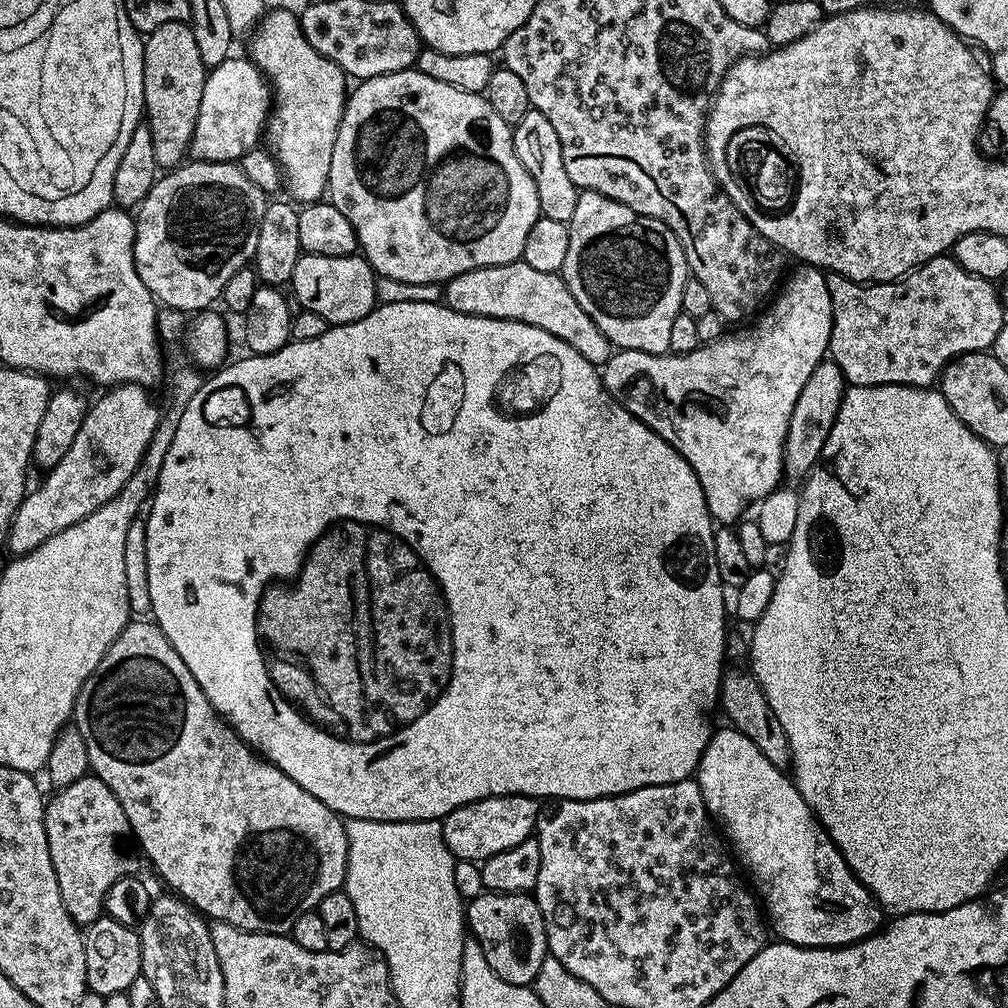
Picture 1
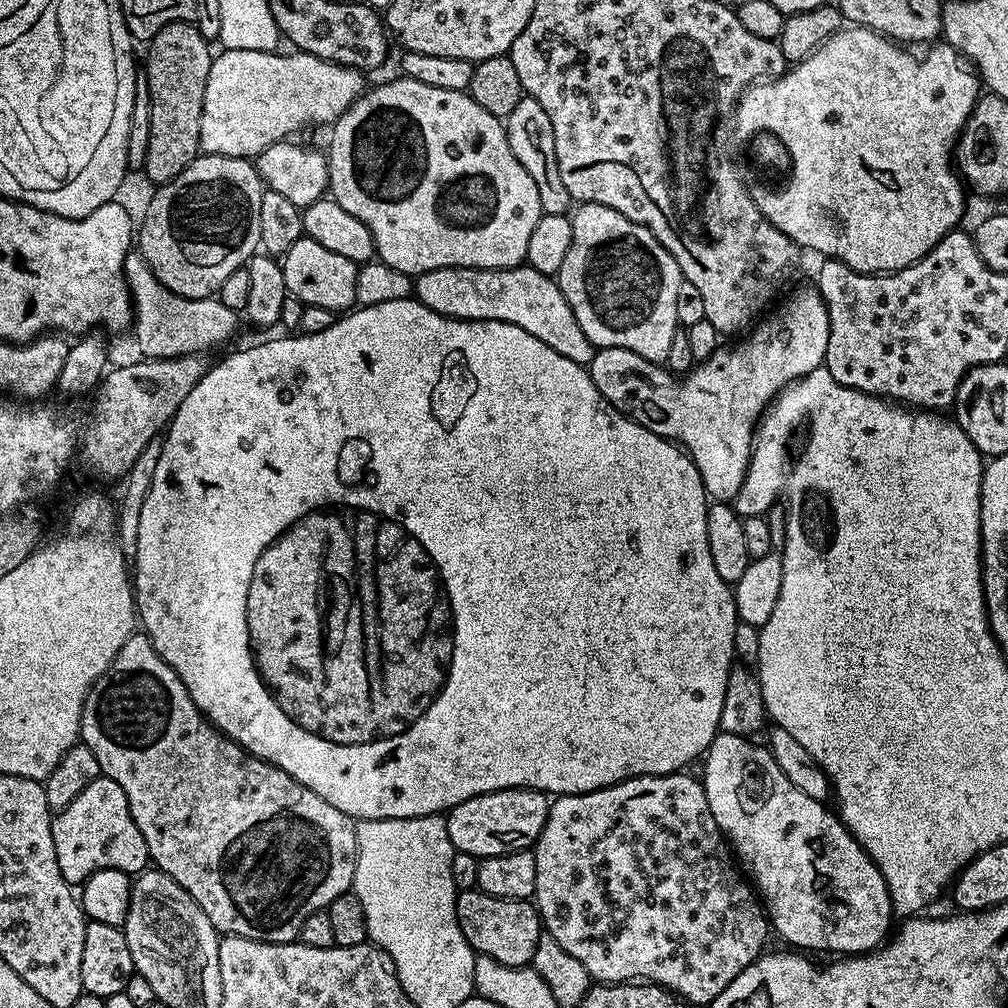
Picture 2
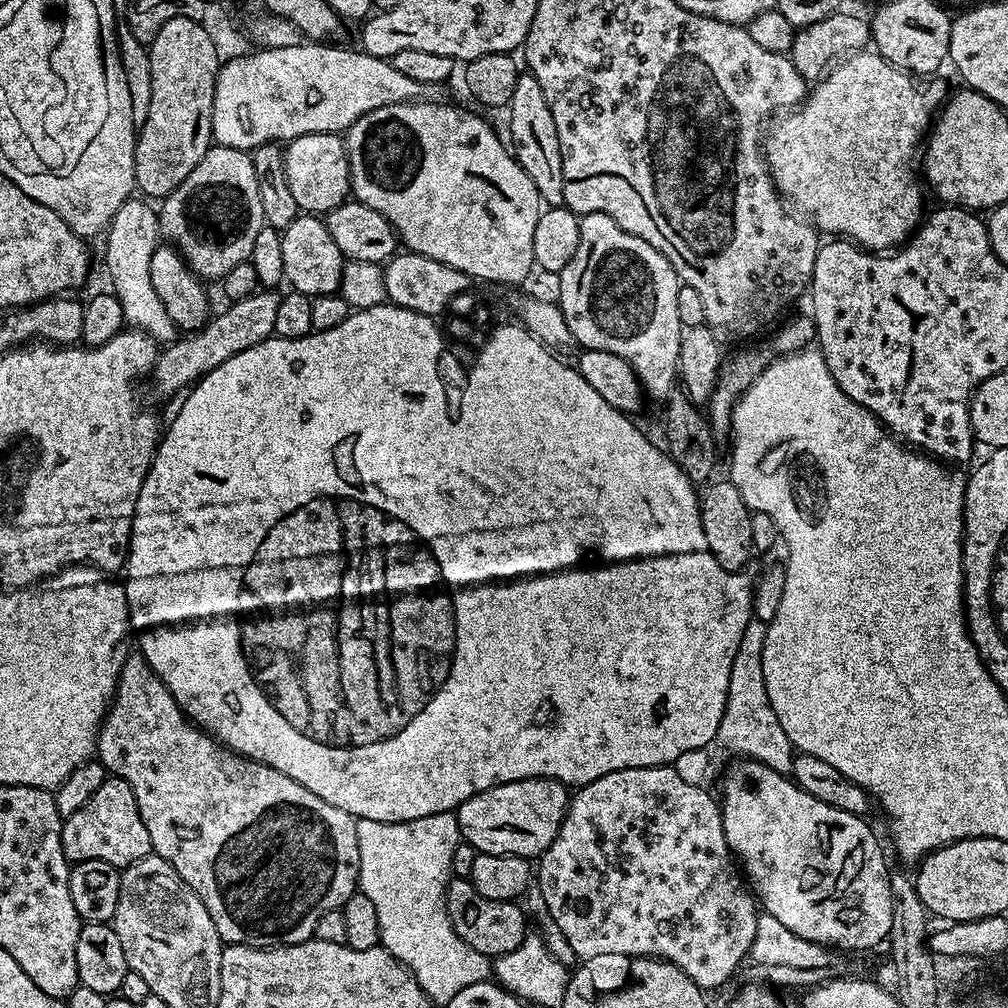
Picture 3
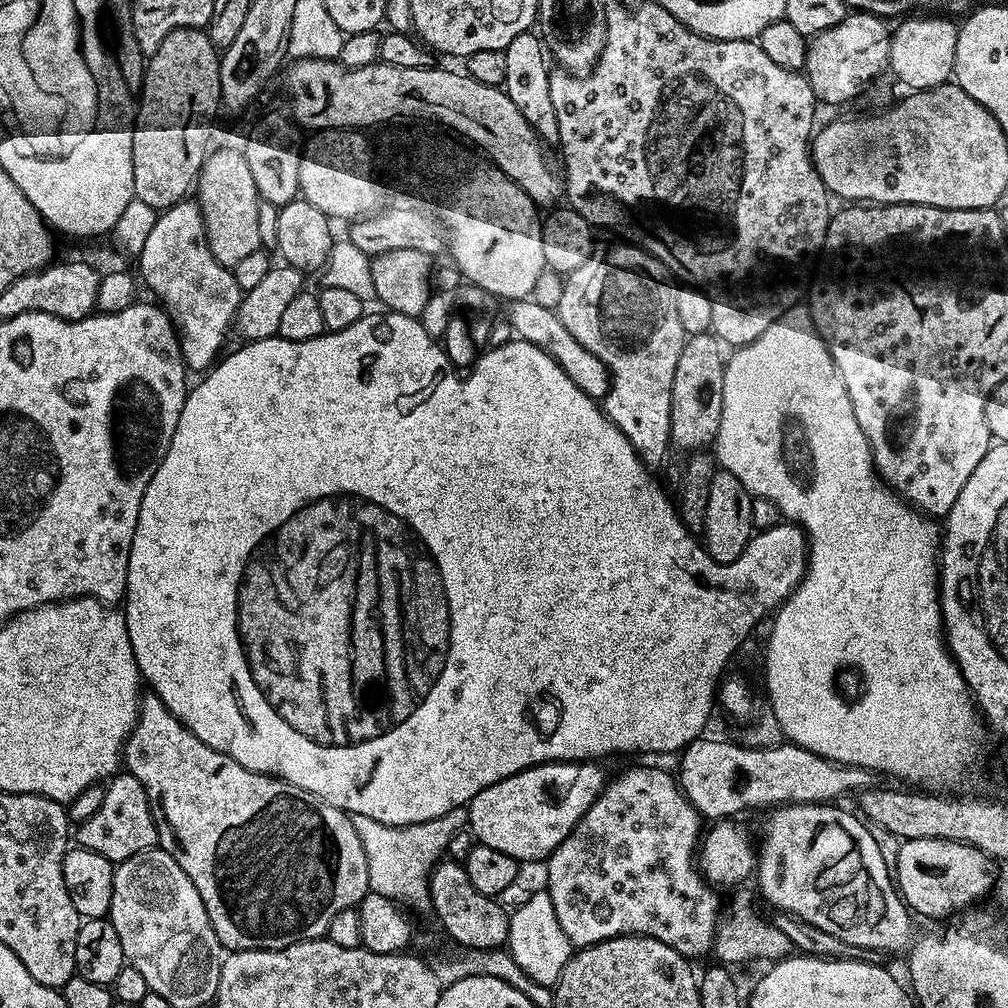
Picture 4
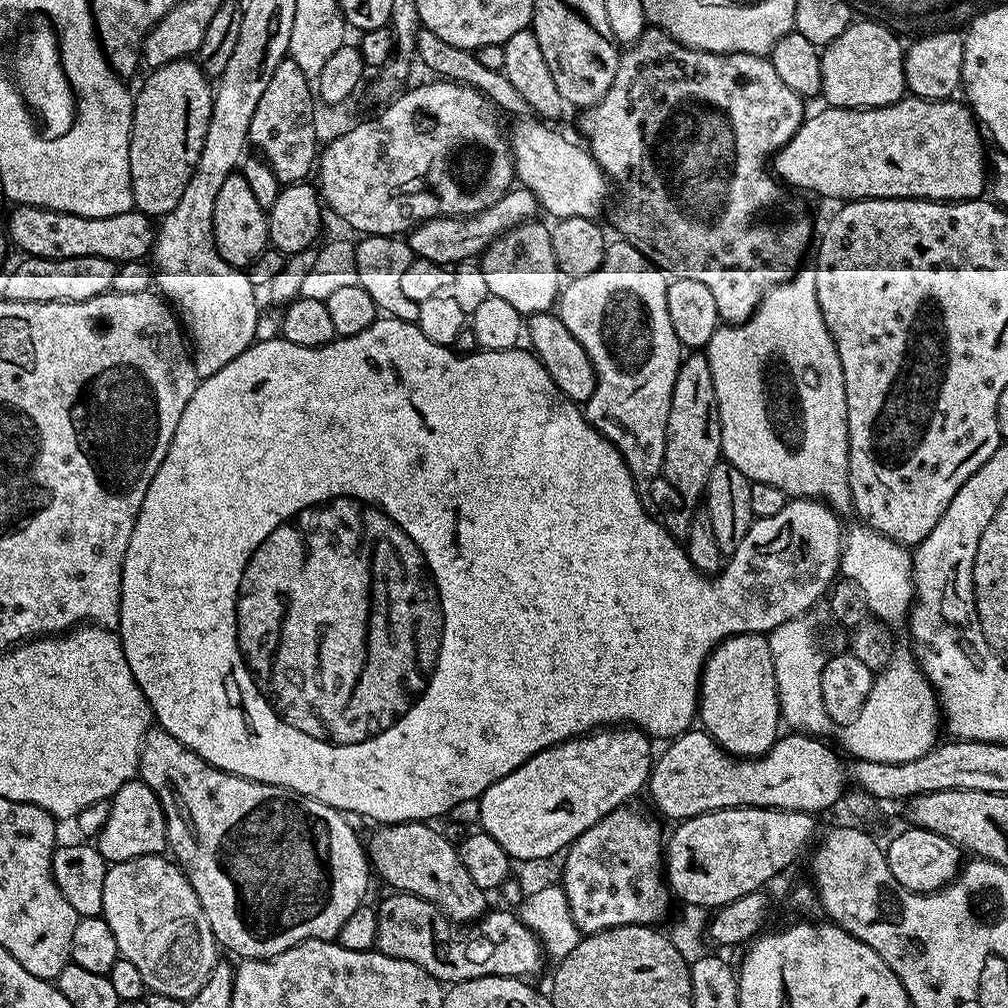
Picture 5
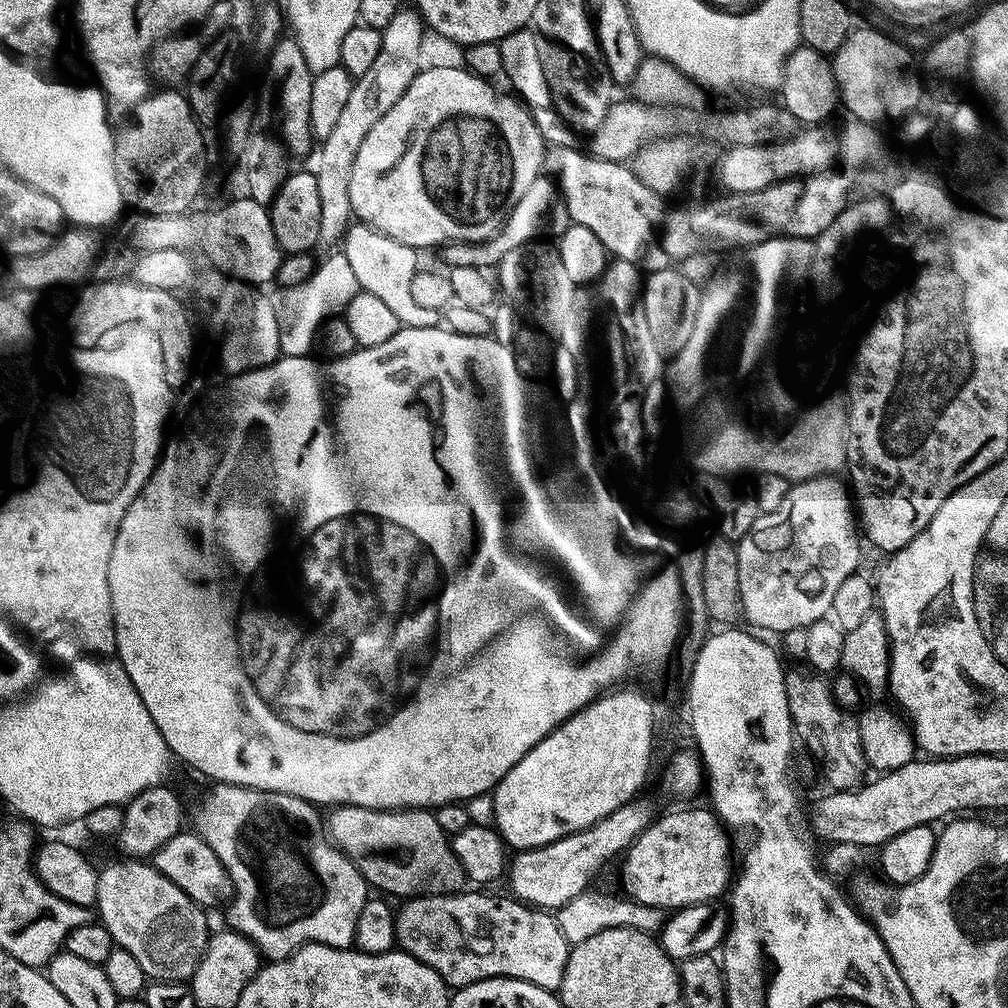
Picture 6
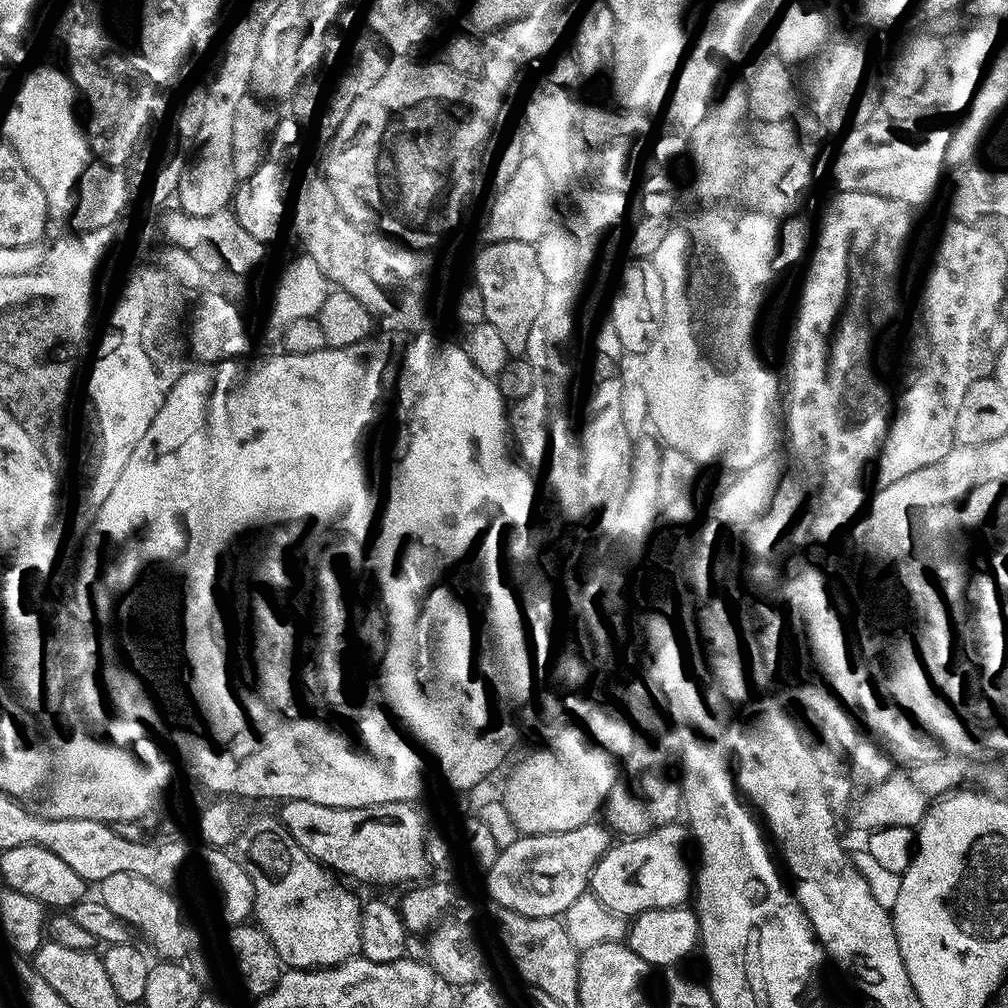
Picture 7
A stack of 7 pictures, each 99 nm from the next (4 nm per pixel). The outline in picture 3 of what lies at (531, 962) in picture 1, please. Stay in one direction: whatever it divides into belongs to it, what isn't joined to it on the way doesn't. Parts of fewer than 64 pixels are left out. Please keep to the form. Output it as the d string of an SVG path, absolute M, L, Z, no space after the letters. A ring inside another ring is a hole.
M449 879L444 893L444 908L448 912L454 934L458 934L458 938L462 938L466 946L489 958L510 954L510 950L518 950L518 946L522 946L524 937L530 932L525 909L519 903L482 898L482 894L478 894L478 890L472 885L471 879Z

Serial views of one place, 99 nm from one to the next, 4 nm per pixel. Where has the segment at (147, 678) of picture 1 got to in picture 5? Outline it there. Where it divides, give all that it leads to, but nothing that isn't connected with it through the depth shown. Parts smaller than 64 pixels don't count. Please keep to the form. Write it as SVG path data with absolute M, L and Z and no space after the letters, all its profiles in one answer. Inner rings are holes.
M159 726L149 728L144 736L144 745L140 748L139 779L154 790L158 802L164 811L166 818L166 830L168 831L168 848L174 857L175 863L184 870L192 884L194 894L198 894L198 902L206 914L206 922L210 922L210 930L214 934L217 945L221 949L229 948L236 958L246 960L267 960L270 956L282 954L282 950L290 950L307 940L335 941L342 930L342 924L358 906L365 903L368 892L368 872L370 876L370 861L365 845L360 844L354 829L348 825L349 817L335 808L326 806L309 796L303 796L297 792L291 792L289 788L283 788L277 784L263 784L257 780L247 780L241 776L235 776L229 772L223 772L221 768L215 768L210 762L206 762L198 754L194 754L174 734Z

